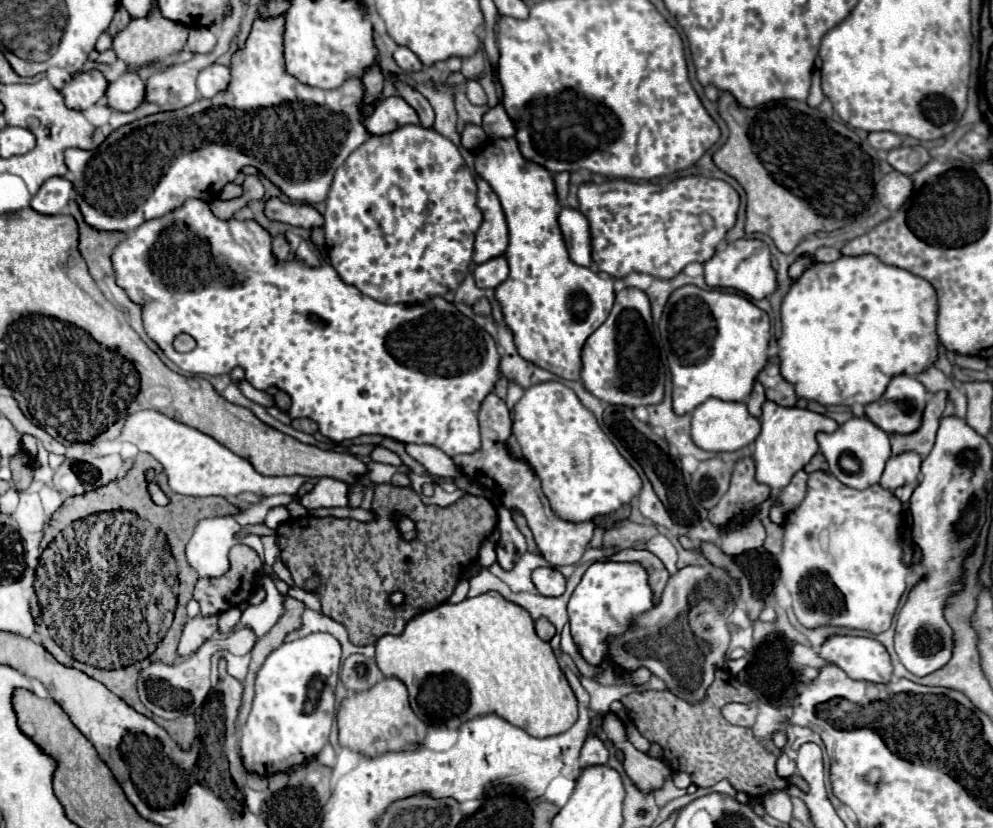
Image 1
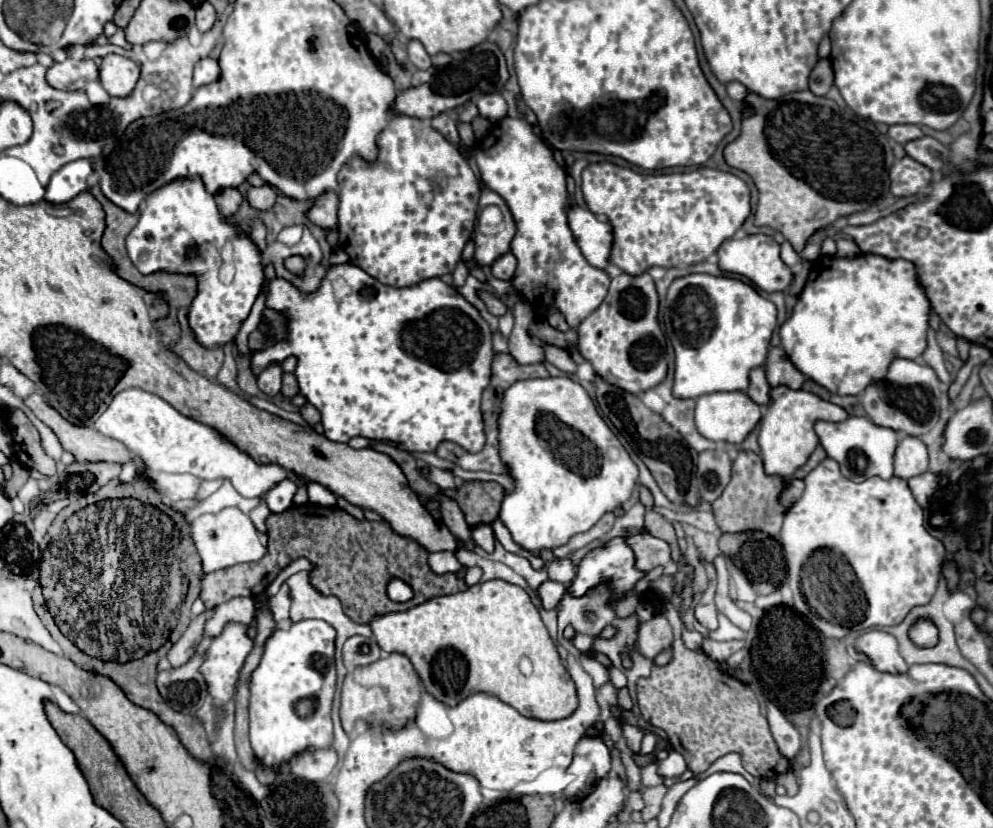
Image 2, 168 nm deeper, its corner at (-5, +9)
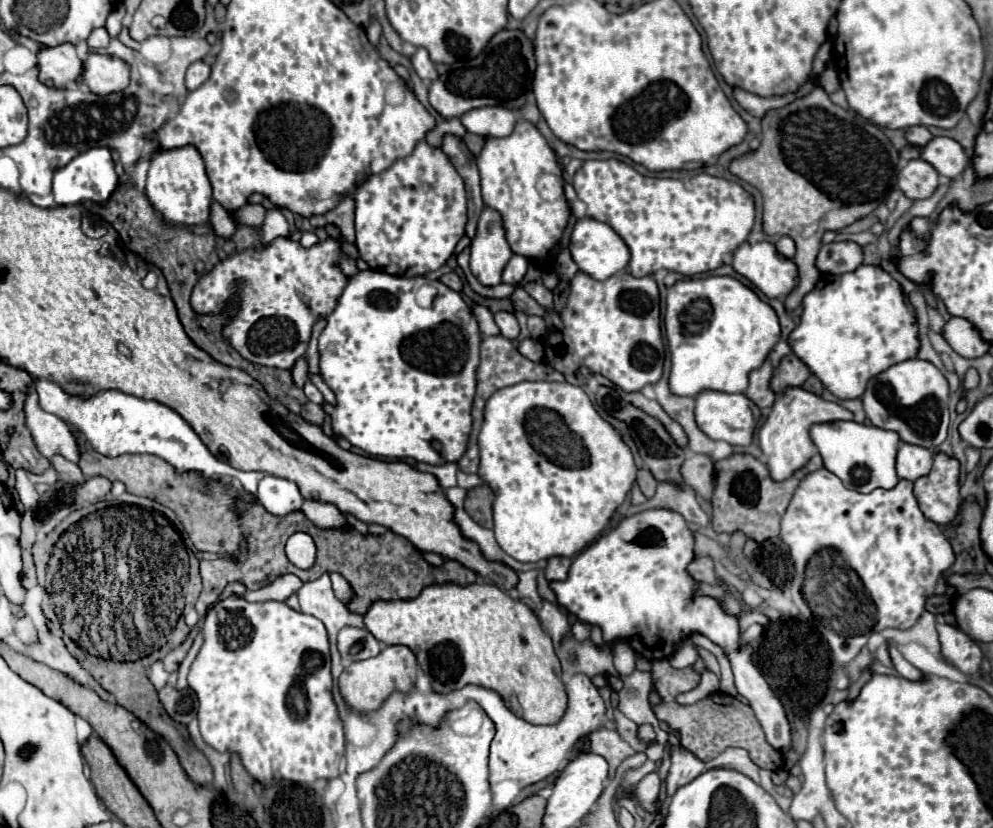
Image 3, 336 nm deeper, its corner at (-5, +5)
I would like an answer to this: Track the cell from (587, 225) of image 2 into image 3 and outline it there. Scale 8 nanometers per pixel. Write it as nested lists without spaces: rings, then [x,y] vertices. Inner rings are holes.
[[[591,217],[577,219],[577,223],[573,225],[571,241],[569,241],[569,251],[571,251],[571,257],[577,263],[579,271],[591,275],[597,281],[609,279],[617,271],[625,269],[627,263],[629,263],[629,249],[625,245],[625,241],[611,229],[611,225],[595,221]]]

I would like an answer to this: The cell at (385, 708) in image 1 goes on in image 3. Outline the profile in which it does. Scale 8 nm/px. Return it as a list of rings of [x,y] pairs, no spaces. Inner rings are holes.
[[[391,645],[391,647],[385,647],[373,659],[365,659],[361,663],[351,663],[349,669],[345,669],[339,677],[339,689],[341,689],[341,695],[349,709],[353,709],[355,713],[361,713],[361,715],[371,713],[371,711],[377,711],[377,707],[381,707],[381,703],[393,691],[409,693],[415,687],[417,667],[419,667],[417,659],[409,647]]]

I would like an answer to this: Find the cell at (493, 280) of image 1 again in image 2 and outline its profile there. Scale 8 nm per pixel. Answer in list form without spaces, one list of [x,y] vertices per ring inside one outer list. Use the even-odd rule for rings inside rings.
[[[505,253],[505,255],[499,257],[499,259],[493,263],[493,267],[491,267],[493,275],[495,275],[497,279],[505,279],[505,281],[509,281],[509,279],[515,275],[515,269],[517,269],[517,259],[515,259],[513,253]]]

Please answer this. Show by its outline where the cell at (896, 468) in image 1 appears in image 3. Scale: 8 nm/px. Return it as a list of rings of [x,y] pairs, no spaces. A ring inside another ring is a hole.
[[[901,443],[897,453],[897,475],[907,481],[917,481],[919,477],[927,475],[933,465],[933,455],[929,449]]]

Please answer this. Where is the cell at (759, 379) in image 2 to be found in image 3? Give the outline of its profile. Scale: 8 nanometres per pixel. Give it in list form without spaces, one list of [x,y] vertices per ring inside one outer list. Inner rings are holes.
[[[765,361],[757,371],[749,373],[749,387],[745,391],[745,395],[757,403],[757,407],[765,409],[771,407],[775,401],[775,393],[769,389],[769,379],[773,375],[773,367],[769,361]]]

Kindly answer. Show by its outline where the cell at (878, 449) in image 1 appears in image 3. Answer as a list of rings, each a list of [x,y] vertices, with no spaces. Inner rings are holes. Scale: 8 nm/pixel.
[[[833,421],[811,427],[811,439],[823,457],[825,469],[833,471],[845,487],[869,493],[877,487],[891,489],[897,485],[899,477],[895,473],[895,453],[899,445],[899,435],[895,431],[885,431],[873,425],[855,421]]]

